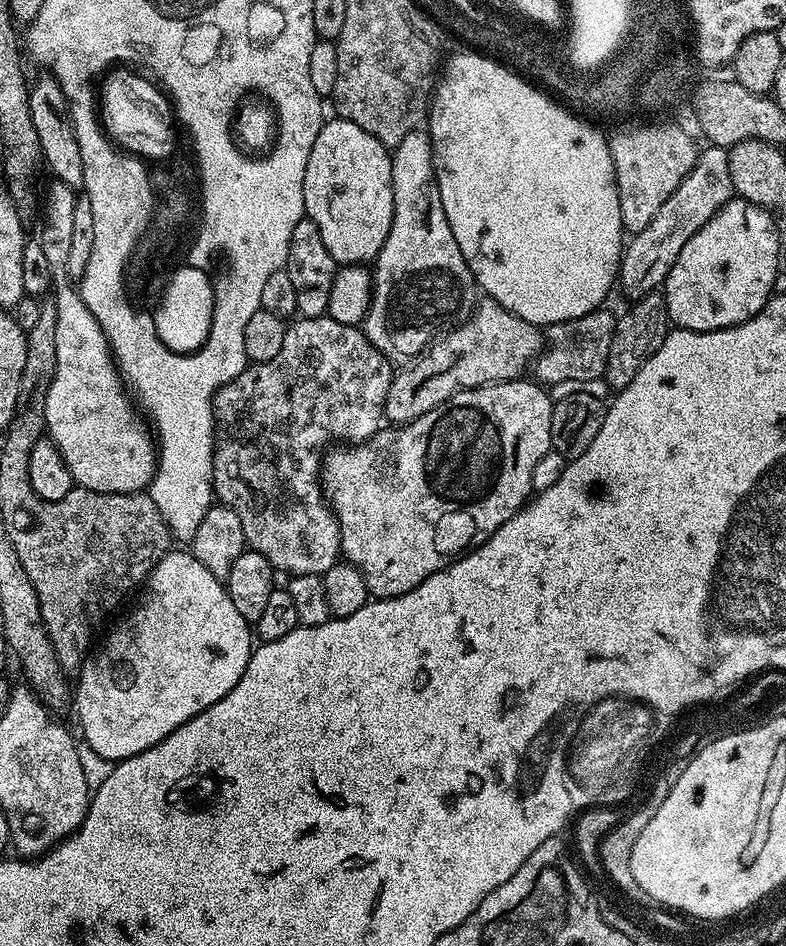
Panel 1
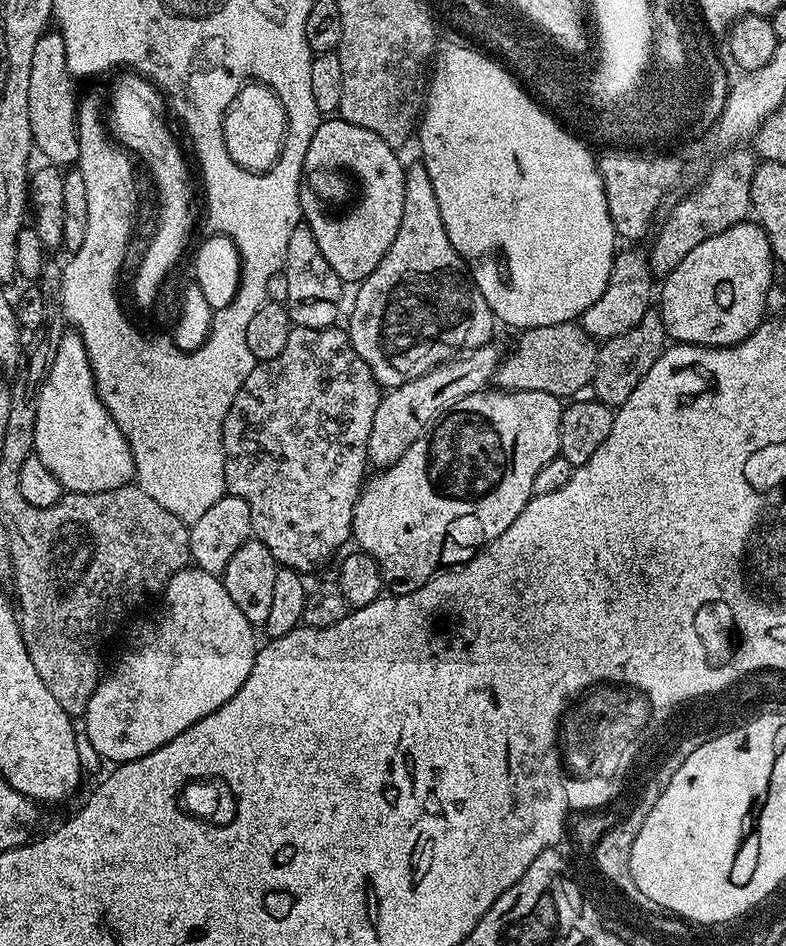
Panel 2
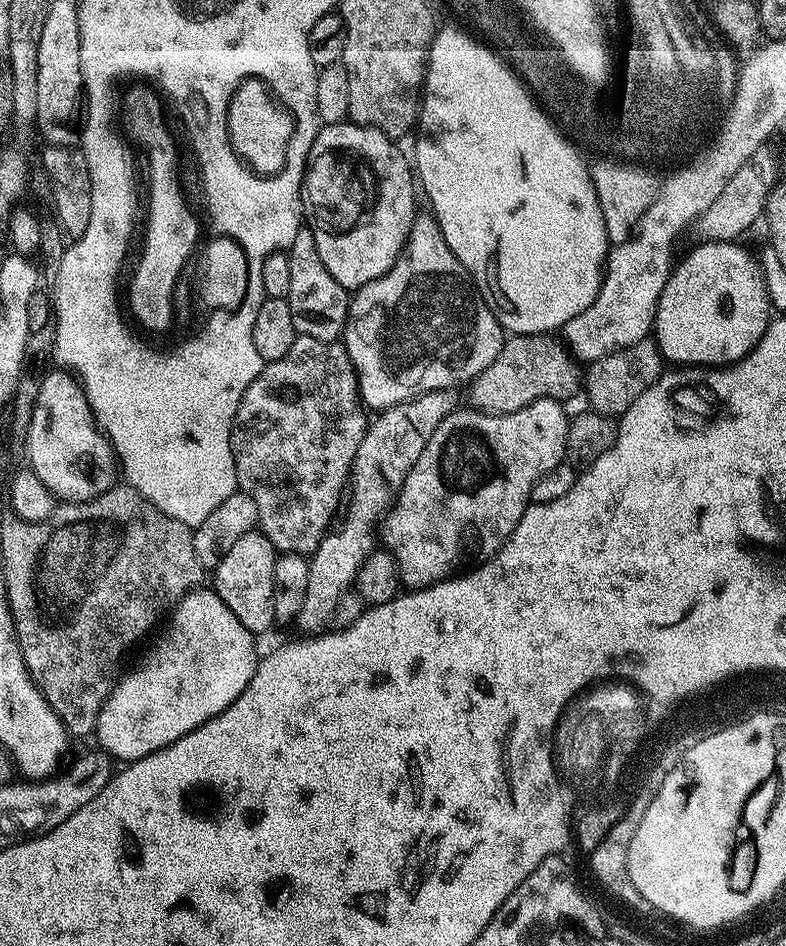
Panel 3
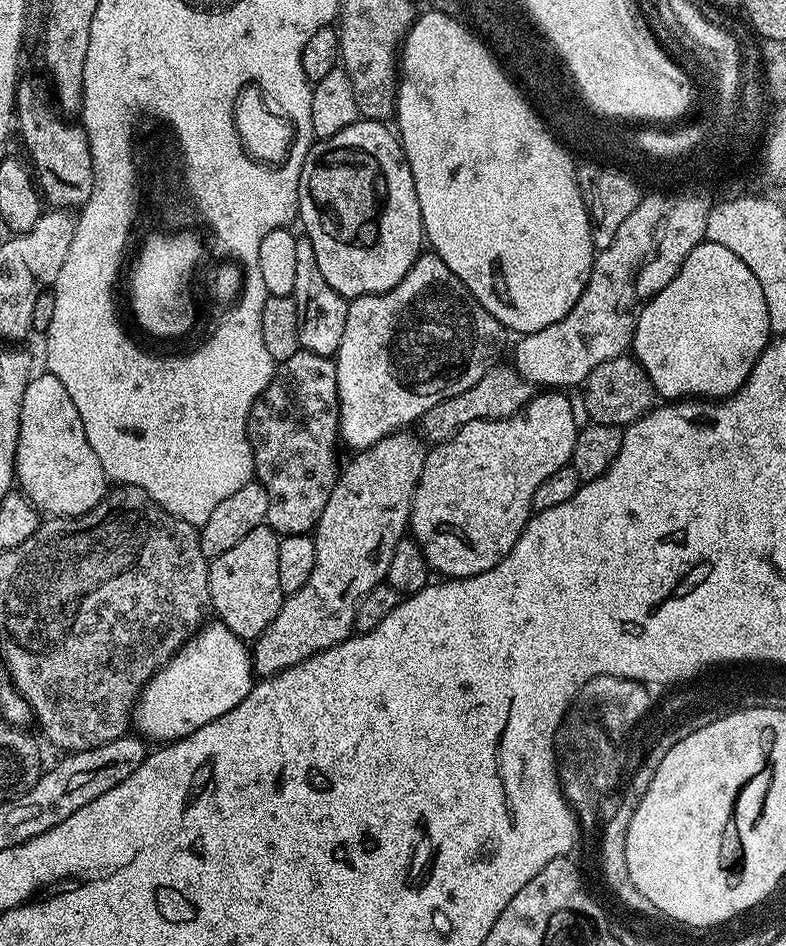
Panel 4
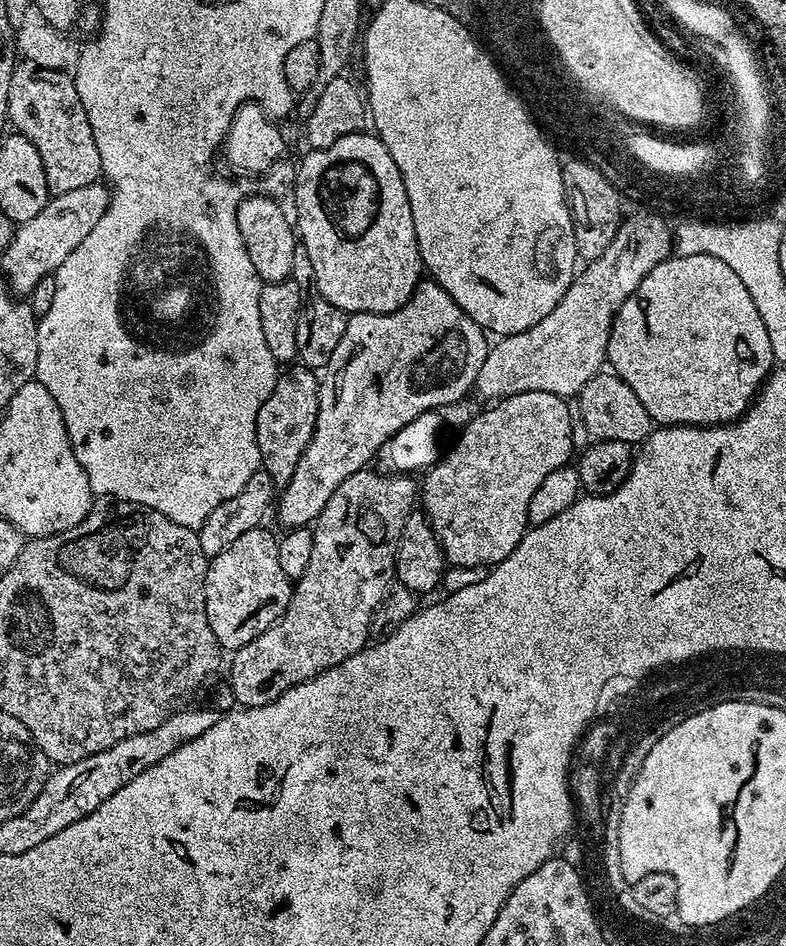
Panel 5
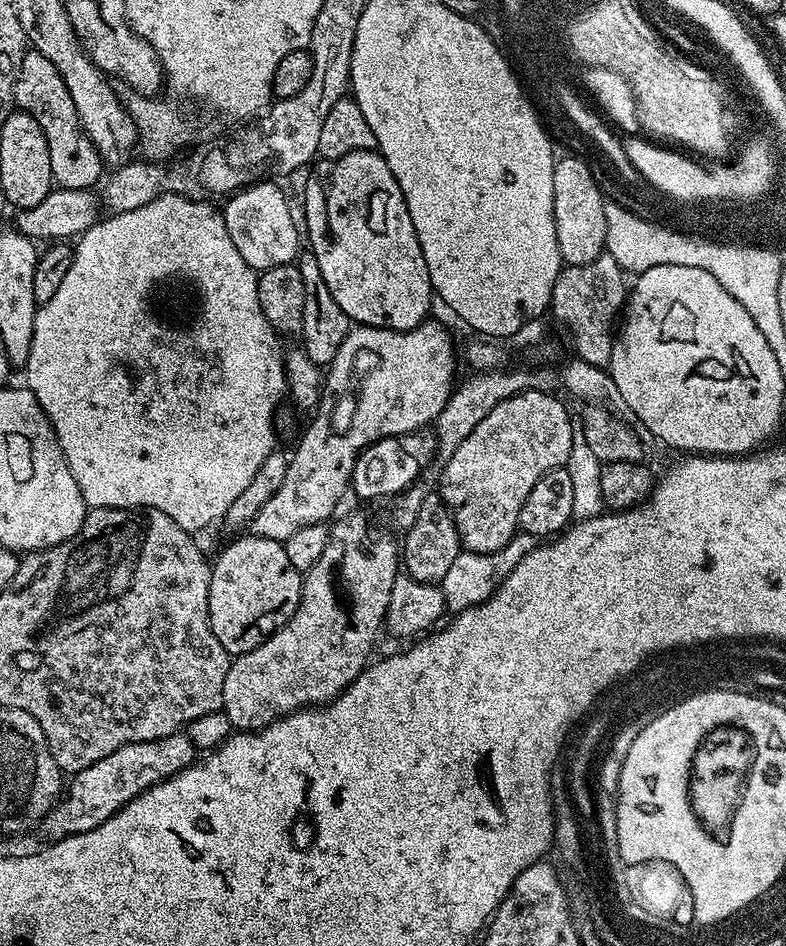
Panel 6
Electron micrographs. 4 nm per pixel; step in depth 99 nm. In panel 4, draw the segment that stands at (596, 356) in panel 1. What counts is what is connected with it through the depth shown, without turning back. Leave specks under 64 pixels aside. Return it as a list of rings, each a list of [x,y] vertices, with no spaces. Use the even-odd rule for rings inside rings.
[[[493,366],[470,390],[462,390],[462,394],[454,394],[454,398],[446,398],[437,405],[432,406],[420,419],[423,435],[427,441],[437,444],[443,440],[448,440],[455,432],[462,430],[470,422],[479,420],[501,420],[507,416],[515,416],[527,405],[534,395],[533,385],[527,380],[523,380],[516,373],[515,367],[500,368]]]

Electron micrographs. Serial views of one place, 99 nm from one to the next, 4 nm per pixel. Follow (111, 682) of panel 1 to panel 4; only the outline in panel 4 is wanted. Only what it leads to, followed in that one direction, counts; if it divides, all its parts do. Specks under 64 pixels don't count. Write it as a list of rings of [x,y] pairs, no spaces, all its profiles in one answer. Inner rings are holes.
[[[205,623],[199,632],[192,635],[178,649],[170,662],[162,665],[144,685],[144,689],[140,692],[140,699],[137,700],[136,707],[132,710],[131,727],[148,742],[151,740],[160,740],[156,742],[181,740],[194,734],[194,730],[202,730],[206,722],[214,722],[214,718],[222,718],[222,714],[234,710],[234,706],[238,706],[238,702],[242,702],[242,698],[250,694],[253,683],[254,669],[249,645],[240,637],[235,636],[222,623]]]

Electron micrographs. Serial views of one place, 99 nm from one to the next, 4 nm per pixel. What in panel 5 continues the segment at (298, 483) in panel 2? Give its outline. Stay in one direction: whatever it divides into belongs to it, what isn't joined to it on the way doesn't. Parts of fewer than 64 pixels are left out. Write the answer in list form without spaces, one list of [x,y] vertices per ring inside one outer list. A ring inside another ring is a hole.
[[[292,366],[296,368],[292,368],[289,372],[281,371],[276,378],[276,385],[274,386],[274,390],[270,394],[270,398],[266,398],[266,402],[262,402],[262,410],[258,410],[258,422],[256,423],[256,437],[258,438],[258,450],[260,451],[260,463],[262,465],[263,471],[268,472],[273,478],[274,482],[277,486],[283,486],[288,484],[294,474],[294,470],[296,469],[296,463],[300,458],[302,458],[302,454],[306,450],[306,446],[310,442],[310,438],[316,432],[316,423],[318,422],[318,410],[320,409],[320,390],[322,387],[321,381],[316,381],[317,373],[313,371],[313,369],[305,368],[303,366]]]

